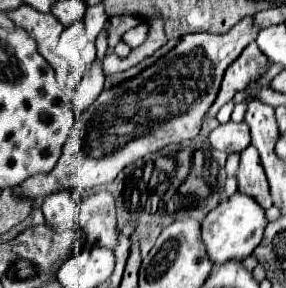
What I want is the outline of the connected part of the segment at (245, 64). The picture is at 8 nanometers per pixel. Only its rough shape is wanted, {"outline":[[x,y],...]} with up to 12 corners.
{"outline":[[256,43],[228,67],[208,115],[244,91],[268,63]]}

